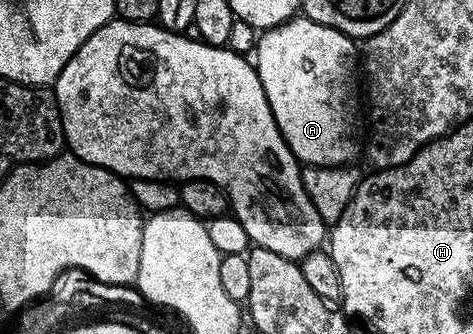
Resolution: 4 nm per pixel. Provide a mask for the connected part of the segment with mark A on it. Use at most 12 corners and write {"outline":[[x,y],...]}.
{"outline":[[306,17],[253,62],[300,164],[360,158],[356,40]]}

